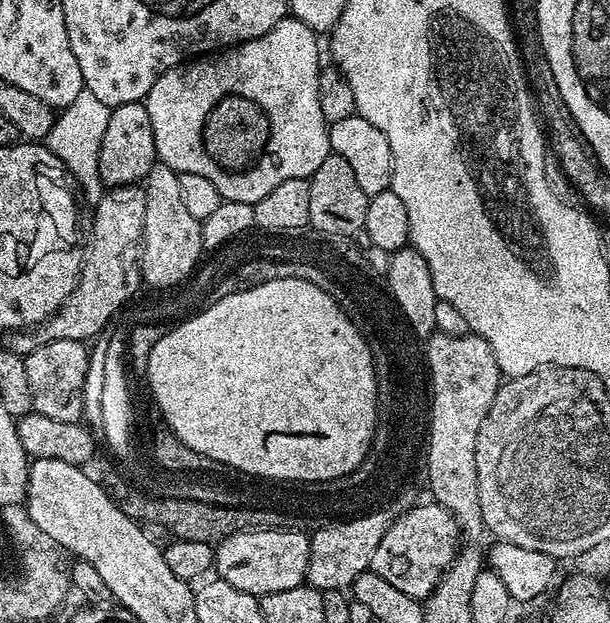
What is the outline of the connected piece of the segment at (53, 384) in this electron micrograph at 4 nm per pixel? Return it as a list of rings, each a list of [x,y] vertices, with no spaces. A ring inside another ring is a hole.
[[[54,340],[37,346],[37,350],[30,352],[25,358],[25,375],[29,378],[29,391],[33,394],[34,411],[45,414],[45,418],[54,418],[56,422],[80,423],[88,353],[88,345],[82,340]]]

